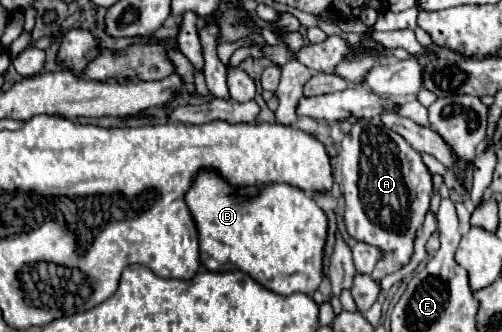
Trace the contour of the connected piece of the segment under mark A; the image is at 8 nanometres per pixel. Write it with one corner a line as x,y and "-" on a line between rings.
361,118
341,142
341,172
345,198
345,226
353,240
373,244
385,252
371,278
379,280
401,266
413,254
415,232
423,226
429,210
433,182
421,154
413,150
403,136
385,128
381,118

